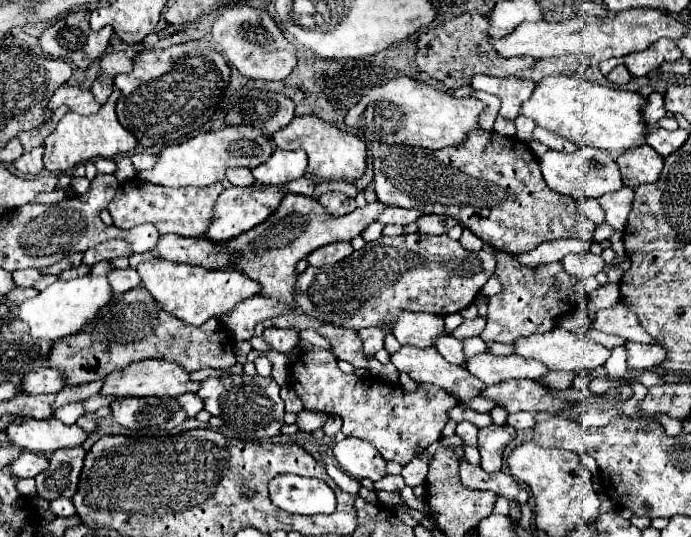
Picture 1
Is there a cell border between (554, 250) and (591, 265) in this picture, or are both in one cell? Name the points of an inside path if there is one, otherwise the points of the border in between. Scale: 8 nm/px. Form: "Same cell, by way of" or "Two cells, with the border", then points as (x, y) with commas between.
Two cells, with the border (561, 262), (566, 256), (572, 254), (585, 254), (591, 251)

